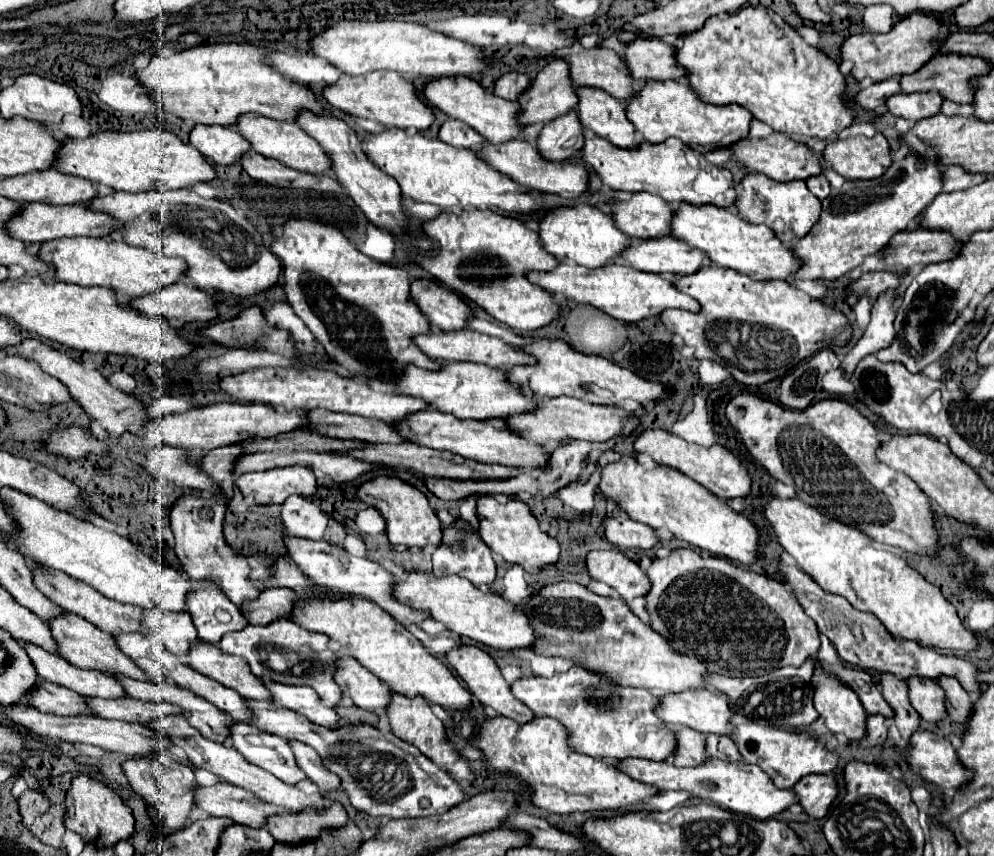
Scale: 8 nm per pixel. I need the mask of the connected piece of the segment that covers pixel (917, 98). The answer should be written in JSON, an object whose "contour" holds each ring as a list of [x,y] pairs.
{"contour":[[[921,92],[921,94],[889,96],[885,106],[889,108],[889,114],[917,122],[921,118],[935,116],[941,110],[941,102],[943,98],[939,96],[939,92]]]}

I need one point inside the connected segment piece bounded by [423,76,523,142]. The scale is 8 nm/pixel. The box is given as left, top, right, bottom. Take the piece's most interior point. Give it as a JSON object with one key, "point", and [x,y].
{"point":[460,97]}

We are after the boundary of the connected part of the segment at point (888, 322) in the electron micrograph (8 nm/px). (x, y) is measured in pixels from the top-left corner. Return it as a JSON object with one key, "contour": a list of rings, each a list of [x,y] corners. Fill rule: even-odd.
{"contour":[[[885,292],[885,296],[879,296],[879,300],[875,302],[875,306],[871,308],[871,322],[867,326],[867,330],[863,332],[863,336],[857,340],[857,344],[849,350],[849,354],[845,356],[841,368],[845,374],[853,372],[853,368],[857,366],[857,362],[861,360],[861,356],[867,356],[869,352],[877,352],[881,348],[885,348],[885,344],[889,344],[889,340],[893,340],[893,300],[895,300],[897,292]]]}

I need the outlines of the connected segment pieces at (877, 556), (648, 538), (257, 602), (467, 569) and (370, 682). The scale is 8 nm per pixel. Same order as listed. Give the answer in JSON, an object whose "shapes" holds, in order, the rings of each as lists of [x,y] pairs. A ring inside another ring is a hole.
{"shapes":[[[[771,498],[765,504],[763,514],[771,522],[773,532],[777,536],[779,544],[783,546],[783,550],[787,554],[791,554],[795,558],[795,562],[823,590],[845,596],[857,610],[873,612],[893,636],[911,638],[911,640],[919,642],[921,646],[939,646],[939,648],[951,648],[951,650],[973,650],[977,646],[975,636],[961,624],[957,610],[953,608],[951,602],[945,600],[945,596],[941,594],[941,590],[937,586],[925,582],[925,578],[917,570],[913,570],[901,556],[873,548],[869,544],[869,538],[863,532],[859,532],[857,528],[841,524],[831,518],[825,518],[815,508],[803,504],[799,498]]],[[[613,512],[611,516],[603,518],[603,530],[605,530],[605,538],[619,548],[649,550],[659,542],[659,538],[655,538],[653,534],[653,528],[623,518],[619,516],[619,512]]],[[[261,590],[255,600],[241,606],[241,614],[249,624],[269,624],[275,618],[287,618],[293,606],[293,592],[289,590]]],[[[457,518],[451,526],[443,526],[443,540],[433,552],[433,574],[457,574],[471,580],[473,586],[489,586],[495,580],[495,562],[491,558],[491,550],[483,544],[481,536],[475,532],[471,522]]],[[[339,654],[337,662],[333,664],[333,680],[347,694],[359,708],[365,708],[375,714],[383,714],[385,706],[389,704],[389,686],[357,664],[355,658]]]]}

